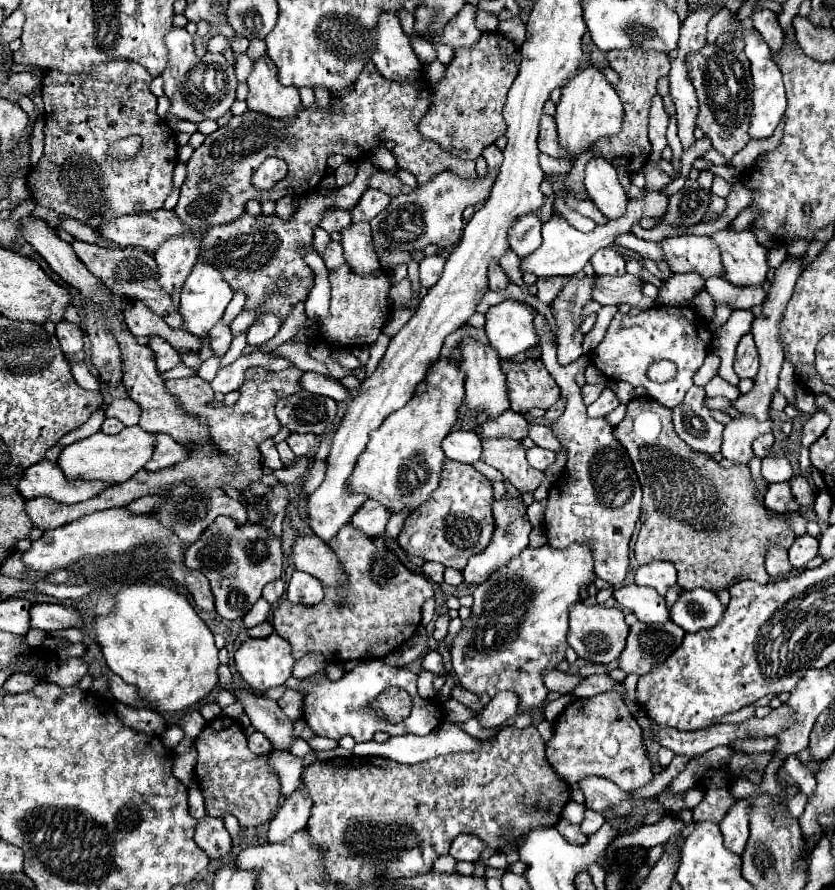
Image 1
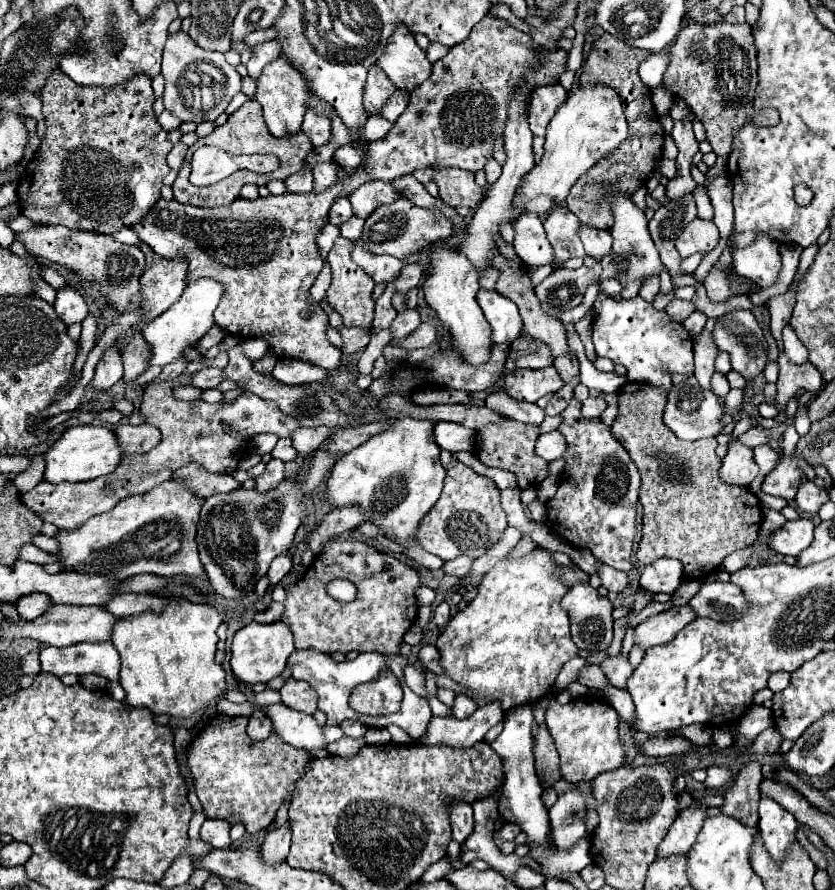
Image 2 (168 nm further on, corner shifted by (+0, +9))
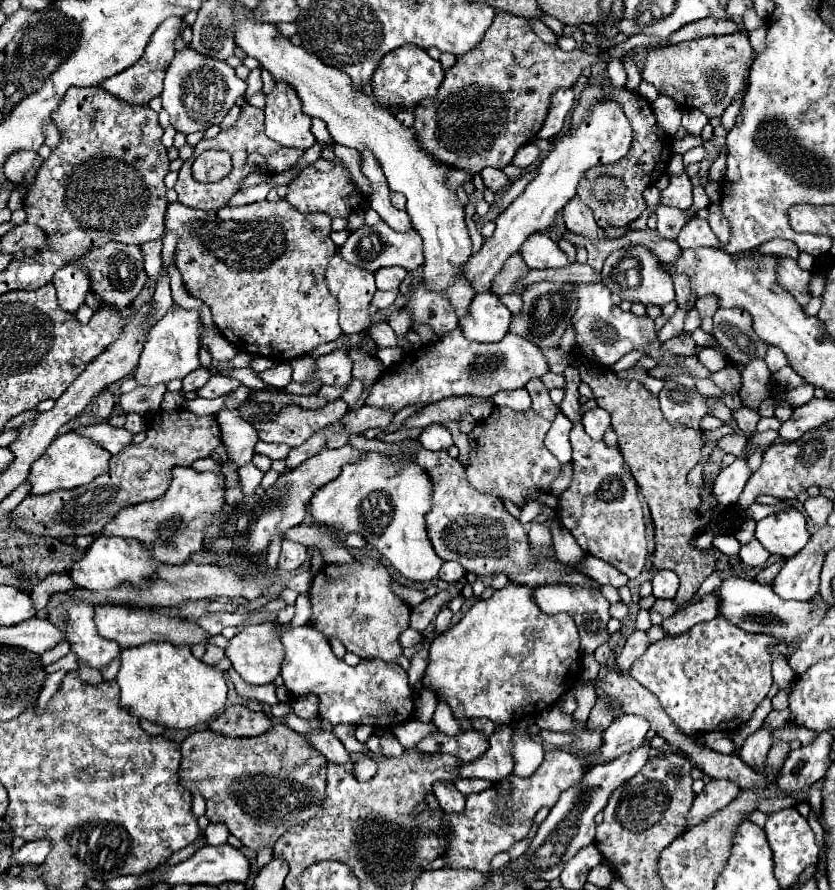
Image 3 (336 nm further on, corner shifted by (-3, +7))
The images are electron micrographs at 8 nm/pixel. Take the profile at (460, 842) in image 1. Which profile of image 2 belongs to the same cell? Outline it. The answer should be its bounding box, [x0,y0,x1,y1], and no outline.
[444,800,474,844]

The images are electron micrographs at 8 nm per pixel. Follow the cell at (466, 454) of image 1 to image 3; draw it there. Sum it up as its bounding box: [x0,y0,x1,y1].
[419,424,453,450]

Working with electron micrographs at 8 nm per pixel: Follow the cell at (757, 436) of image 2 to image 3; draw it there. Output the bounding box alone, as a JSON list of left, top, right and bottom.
[717,432,747,456]

